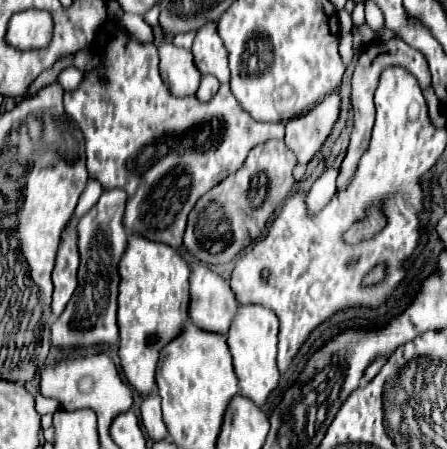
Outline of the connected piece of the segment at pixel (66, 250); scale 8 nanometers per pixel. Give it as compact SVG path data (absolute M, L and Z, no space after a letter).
M76 220L66 226L66 234L62 238L62 246L56 256L56 266L52 272L54 282L54 296L52 296L52 314L58 318L66 308L68 300L76 290L76 270L80 264L78 246L76 246Z

